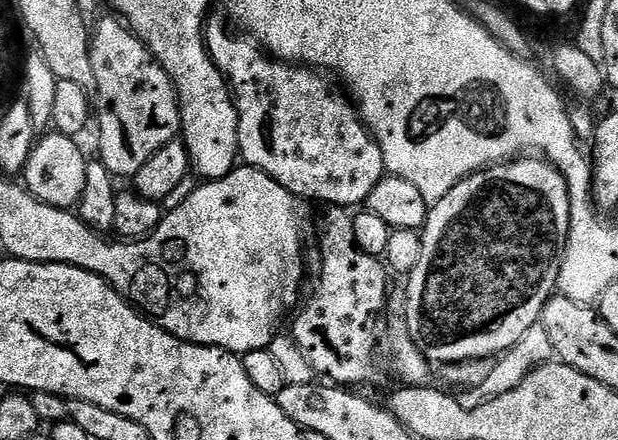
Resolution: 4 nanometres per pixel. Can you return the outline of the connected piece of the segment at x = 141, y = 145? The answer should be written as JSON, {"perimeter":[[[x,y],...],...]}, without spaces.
{"perimeter":[[[120,19],[101,20],[95,24],[89,42],[89,58],[93,67],[92,83],[97,84],[95,92],[95,128],[101,131],[100,163],[104,164],[108,172],[114,177],[132,178],[136,176],[139,166],[155,154],[163,146],[178,139],[181,131],[181,106],[177,103],[177,90],[165,69],[158,64],[157,59],[150,52],[136,32],[130,30]]]}

